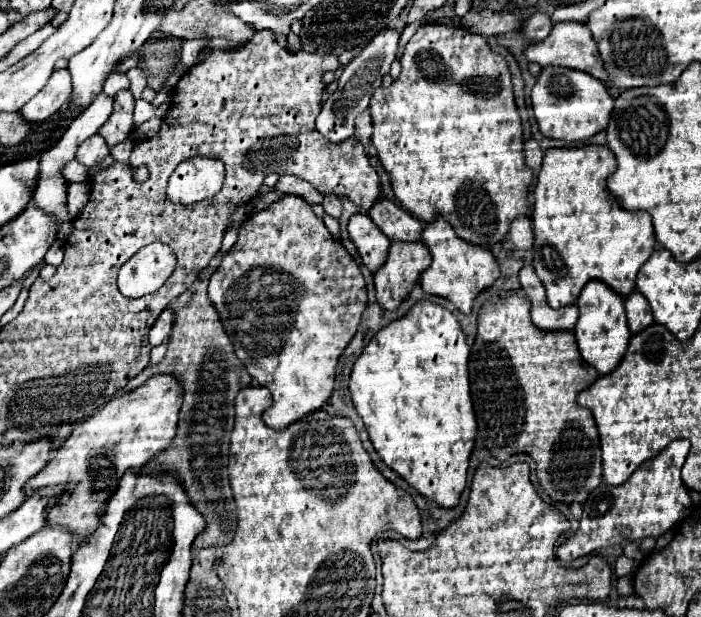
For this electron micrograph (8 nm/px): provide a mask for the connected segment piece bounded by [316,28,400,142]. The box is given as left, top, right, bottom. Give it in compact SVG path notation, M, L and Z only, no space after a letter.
M394 28L376 34L366 44L366 48L342 70L338 78L338 90L328 96L320 116L316 118L316 128L320 134L324 134L332 142L342 142L354 134L354 118L368 108L372 92L382 84L382 78L390 72L390 64L394 62L398 52L398 40L400 40L400 32L396 32Z

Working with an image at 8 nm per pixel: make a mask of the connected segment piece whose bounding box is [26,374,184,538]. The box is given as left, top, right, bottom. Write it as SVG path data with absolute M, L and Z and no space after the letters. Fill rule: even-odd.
M158 374L148 378L136 390L112 398L102 410L82 422L52 454L52 460L46 464L46 468L34 476L34 480L30 480L30 488L26 488L26 492L34 492L46 486L68 486L68 492L52 508L48 524L66 526L80 538L88 536L88 532L94 532L102 516L102 508L114 494L114 488L118 488L122 474L128 468L138 472L148 458L164 450L174 440L182 394L184 388L180 378L172 374Z

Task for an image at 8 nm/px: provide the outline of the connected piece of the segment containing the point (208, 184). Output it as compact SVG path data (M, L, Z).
M194 156L176 166L166 194L174 204L191 204L216 196L224 182L224 164L216 158Z

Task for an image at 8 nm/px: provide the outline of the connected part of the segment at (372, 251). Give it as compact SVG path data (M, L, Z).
M362 212L350 218L348 234L350 234L350 240L356 244L364 266L370 272L376 272L386 262L390 240L382 236L382 232L378 232L378 226L370 220L370 216Z

